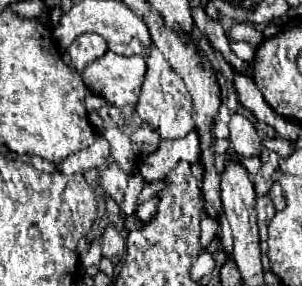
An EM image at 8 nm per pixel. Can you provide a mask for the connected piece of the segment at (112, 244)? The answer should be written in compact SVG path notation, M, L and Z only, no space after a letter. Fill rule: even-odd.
M107 227L103 235L103 257L109 259L113 265L117 265L123 259L125 253L125 241L121 233L115 227Z

